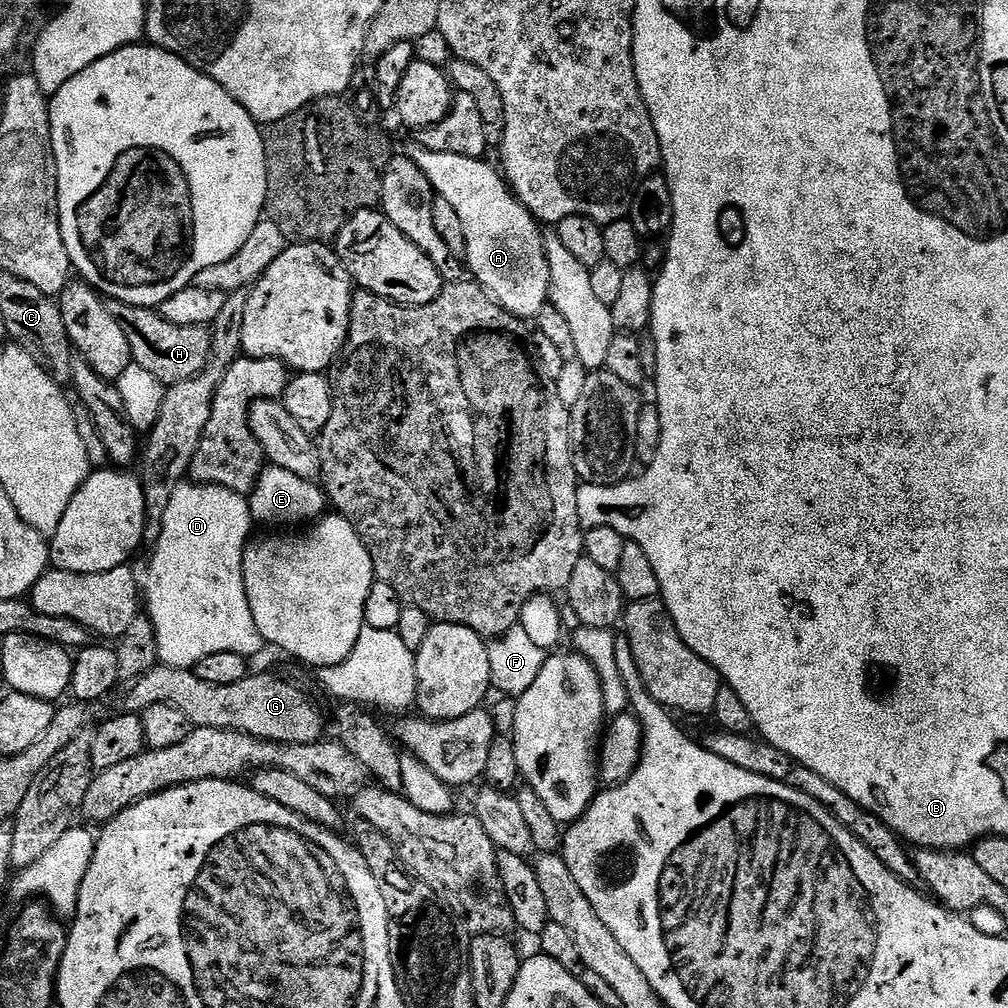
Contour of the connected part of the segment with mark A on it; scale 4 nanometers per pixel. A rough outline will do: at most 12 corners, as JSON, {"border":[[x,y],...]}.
{"border":[[406,155],[466,233],[466,268],[528,322],[550,304],[545,233],[484,158]]}

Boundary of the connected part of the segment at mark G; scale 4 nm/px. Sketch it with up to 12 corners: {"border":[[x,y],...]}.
{"border":[[167,662],[123,711],[169,704],[198,728],[315,744],[320,708],[280,676],[210,686]]}

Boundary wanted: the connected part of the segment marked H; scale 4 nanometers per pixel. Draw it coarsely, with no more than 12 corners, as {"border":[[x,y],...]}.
{"border":[[110,307],[134,363],[171,386],[207,366],[212,333],[155,308]]}

